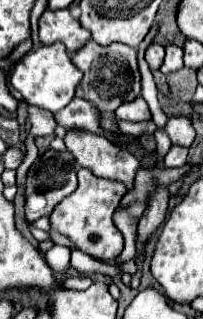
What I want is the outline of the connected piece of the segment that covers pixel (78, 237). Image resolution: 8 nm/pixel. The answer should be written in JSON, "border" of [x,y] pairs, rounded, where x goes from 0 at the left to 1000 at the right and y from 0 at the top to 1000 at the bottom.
{"border":[[[389,530],[379,555],[389,555],[379,599],[360,599],[330,624],[310,624],[241,674],[251,718],[340,743],[340,755],[360,755],[360,768],[389,787],[468,812],[498,812],[498,818],[567,812],[606,781],[606,737],[557,699],[557,661],[606,624],[616,586],[606,574],[547,574],[527,561],[468,555],[438,530]]]}

